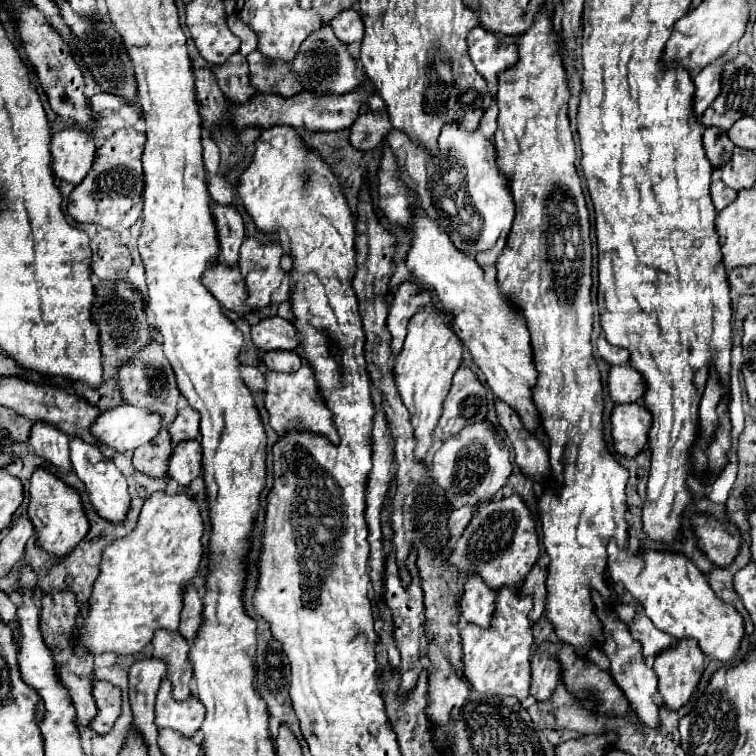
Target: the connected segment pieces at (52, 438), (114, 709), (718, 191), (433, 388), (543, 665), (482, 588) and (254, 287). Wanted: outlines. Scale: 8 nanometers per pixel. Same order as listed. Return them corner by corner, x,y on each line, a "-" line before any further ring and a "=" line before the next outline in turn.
33,424
29,446
37,456
47,458
47,462
57,470
71,470
69,436
63,436
59,428
51,428
51,424
=
93,682
93,698
97,704
97,716
91,720
91,730
97,734
109,732
117,716
121,714
121,690
109,682
=
713,182
711,184
711,198
713,198
713,206
717,212
721,212
725,206
729,206
735,200
737,192
727,188
723,182
=
423,306
409,320
409,332
401,354
395,358
395,368
393,368
403,404
409,408
411,422
415,426
415,438
417,438
415,454
419,460
425,460
427,456
433,428
441,416
441,404
451,388
451,380
457,368
461,366
461,358
463,358
463,344
459,336
451,332
451,326
447,324
447,316
443,316
439,308
=
533,652
531,656
531,694
543,702
549,700
559,682
561,664
553,654
=
471,572
463,584
463,620
487,628
495,612
495,596
497,592
493,588
487,588
487,584
483,584
483,580
479,580
475,572
=
247,238
241,246
239,270
245,278
249,298
247,304
255,310
271,304
271,294
285,278
281,258
287,254
277,242
261,242
259,238

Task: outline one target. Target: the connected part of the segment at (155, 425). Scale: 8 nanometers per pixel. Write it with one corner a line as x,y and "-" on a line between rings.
119,404
117,408
105,410
91,426
91,432
103,450
129,452
153,440
159,434
161,424
163,422
157,412
147,412
147,408
135,408
131,404

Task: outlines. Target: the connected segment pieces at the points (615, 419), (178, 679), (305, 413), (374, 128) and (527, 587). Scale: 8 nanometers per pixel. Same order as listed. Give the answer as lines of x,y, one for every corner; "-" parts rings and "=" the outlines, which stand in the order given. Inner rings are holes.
621,404
611,414
611,434
615,450
623,458
635,458
647,444
651,412
641,404
=
155,632
153,654
167,662
167,674
173,682
173,698
185,700
191,694
191,662
189,662
189,642
179,636
179,632
=
303,364
293,374
279,374
279,372
267,372
267,388
265,388
265,408
271,416
271,428
285,436
289,428
303,428
315,434
321,434
329,438
333,444
339,444
339,434
333,426
333,414
327,408
323,394
319,392
319,386
315,384
315,372
311,372
309,364
=
367,110
351,126
351,144
359,150
377,148
391,132
391,122
385,110
=
535,564
533,570
529,572
529,576
525,578
523,586
521,586
523,588
521,590
523,596
533,596
533,602
535,602
535,606
533,606
533,610
529,614
531,622
537,622
543,616
543,612
545,612
545,600
547,600
545,580
547,580
547,570

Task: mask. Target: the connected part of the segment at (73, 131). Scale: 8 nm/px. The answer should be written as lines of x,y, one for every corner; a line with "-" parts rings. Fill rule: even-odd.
65,128
61,132
55,132
51,138
53,170
59,178
71,184
79,184
87,176
95,152
95,140
77,128

